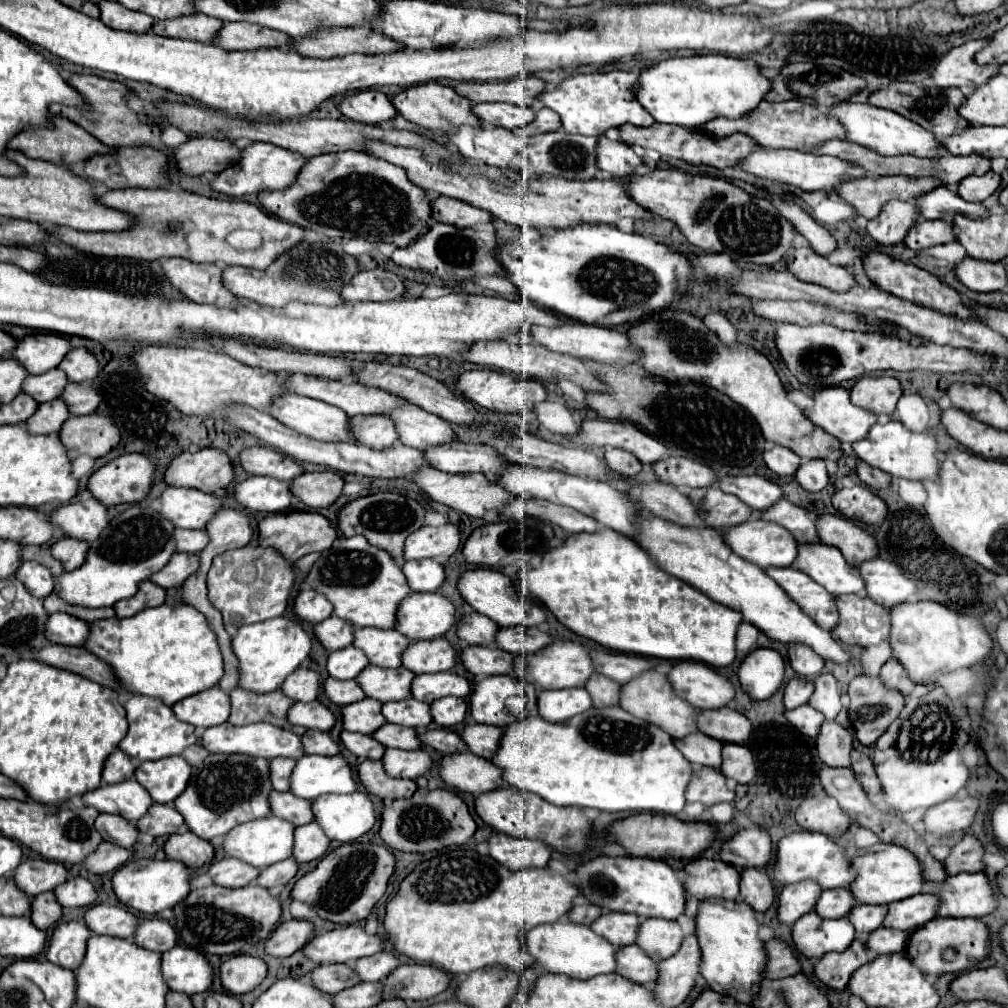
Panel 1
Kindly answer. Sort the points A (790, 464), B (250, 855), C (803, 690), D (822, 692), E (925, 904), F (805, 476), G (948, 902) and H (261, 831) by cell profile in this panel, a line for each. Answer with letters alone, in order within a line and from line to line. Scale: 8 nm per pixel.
A
B H
C
D
E
F
G

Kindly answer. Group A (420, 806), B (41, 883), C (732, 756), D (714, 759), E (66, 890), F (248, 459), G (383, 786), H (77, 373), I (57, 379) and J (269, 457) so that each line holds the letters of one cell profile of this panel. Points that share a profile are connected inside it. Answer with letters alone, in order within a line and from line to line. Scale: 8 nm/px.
A
B
C
D
E
F J
G
H
I

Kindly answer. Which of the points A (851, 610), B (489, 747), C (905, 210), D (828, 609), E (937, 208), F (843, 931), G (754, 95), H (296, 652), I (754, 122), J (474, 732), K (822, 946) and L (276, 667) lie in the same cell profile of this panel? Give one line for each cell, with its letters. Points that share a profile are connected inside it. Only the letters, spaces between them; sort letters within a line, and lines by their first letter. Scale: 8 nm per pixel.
A
B J
C
D
E
F K
G
H L
I

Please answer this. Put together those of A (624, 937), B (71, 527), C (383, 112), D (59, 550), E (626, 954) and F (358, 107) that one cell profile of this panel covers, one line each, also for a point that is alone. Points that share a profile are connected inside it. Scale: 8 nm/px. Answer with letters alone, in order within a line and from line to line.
A
B
C F
D
E

